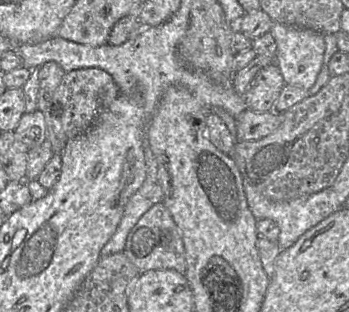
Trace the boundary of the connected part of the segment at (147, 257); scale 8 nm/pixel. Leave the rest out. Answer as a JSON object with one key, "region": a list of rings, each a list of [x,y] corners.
{"region":[[[163,203],[154,204],[140,217],[129,232],[123,251],[138,269],[139,274],[160,269],[172,269],[184,275],[186,273],[183,239],[171,213]]]}

